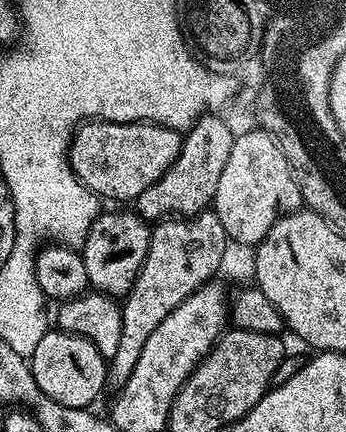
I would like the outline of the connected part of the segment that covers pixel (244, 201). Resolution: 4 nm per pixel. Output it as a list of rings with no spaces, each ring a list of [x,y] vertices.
[[[253,127],[246,133],[238,132],[233,138],[231,155],[227,155],[223,175],[219,175],[219,187],[215,187],[211,206],[219,223],[223,223],[226,238],[256,247],[282,215],[295,213],[302,205],[299,190],[291,179],[291,170],[275,139],[260,127]]]

